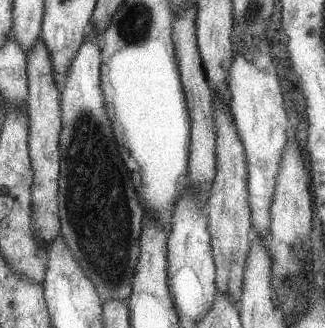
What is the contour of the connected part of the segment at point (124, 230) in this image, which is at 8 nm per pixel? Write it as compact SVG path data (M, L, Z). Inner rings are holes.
M92 24L85 27L82 44L63 76L63 83L59 87L59 110L61 113L61 130L58 138L59 176L57 181L58 216L60 216L60 232L66 242L66 248L76 258L82 271L93 283L101 301L120 299L125 301L131 292L131 281L137 262L137 239L142 230L144 212L129 171L120 160L116 148L113 129L111 128L103 102L103 93L100 81L100 37Z

